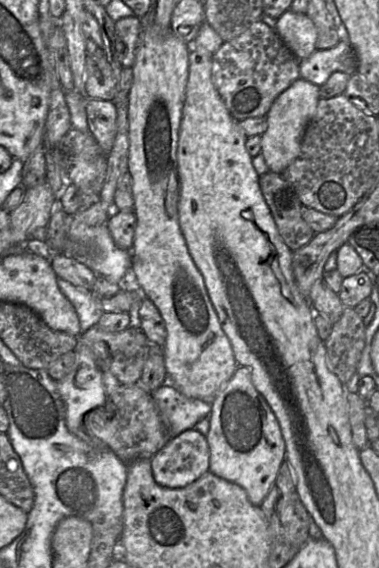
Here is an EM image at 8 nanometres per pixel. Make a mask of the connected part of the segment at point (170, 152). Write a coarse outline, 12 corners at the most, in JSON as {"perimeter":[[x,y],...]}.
{"perimeter":[[141,25],[128,93],[132,268],[167,378],[211,401],[236,362],[178,222],[190,49]]}

